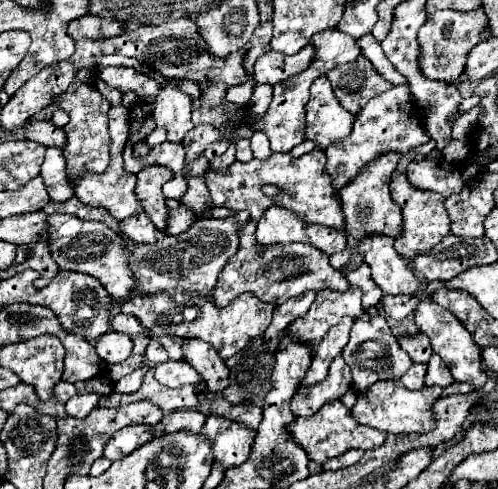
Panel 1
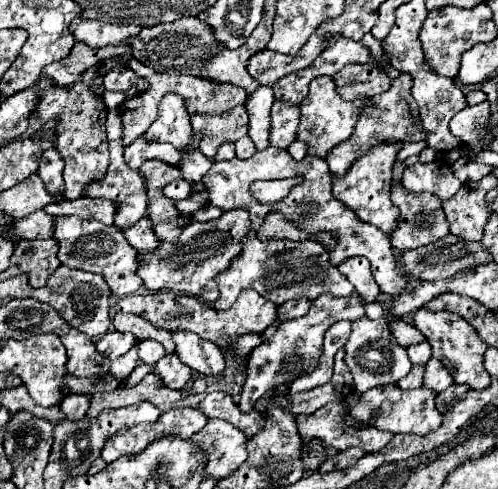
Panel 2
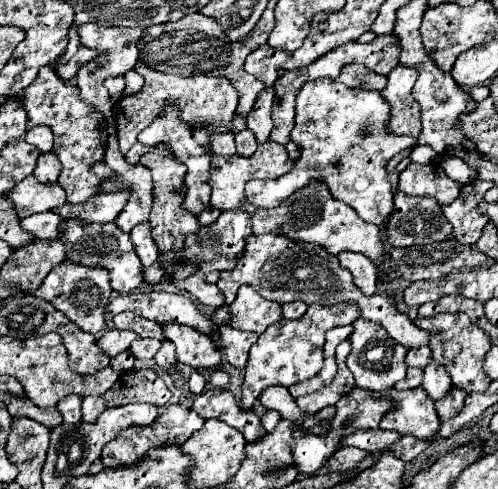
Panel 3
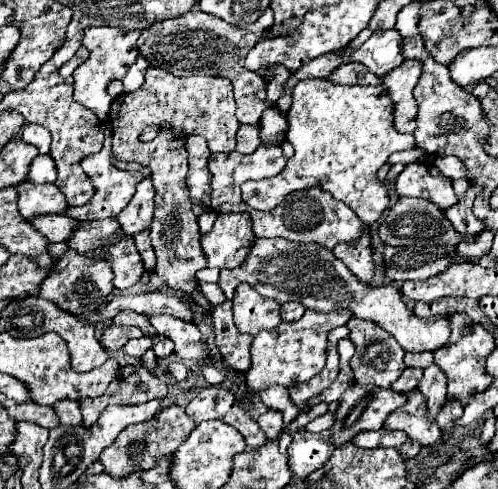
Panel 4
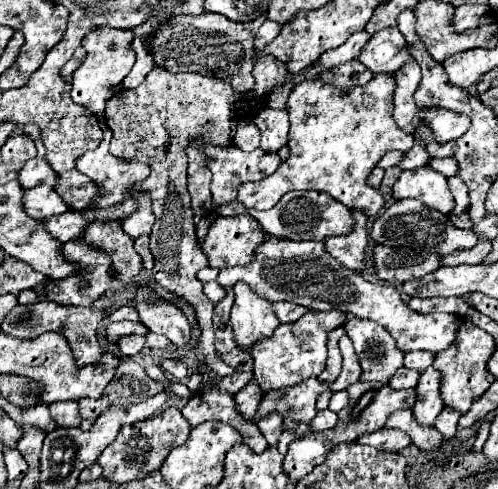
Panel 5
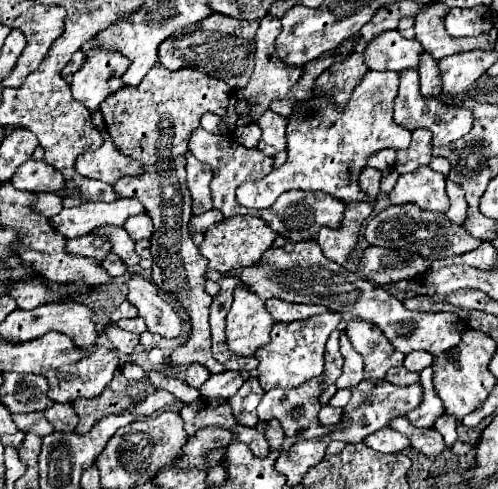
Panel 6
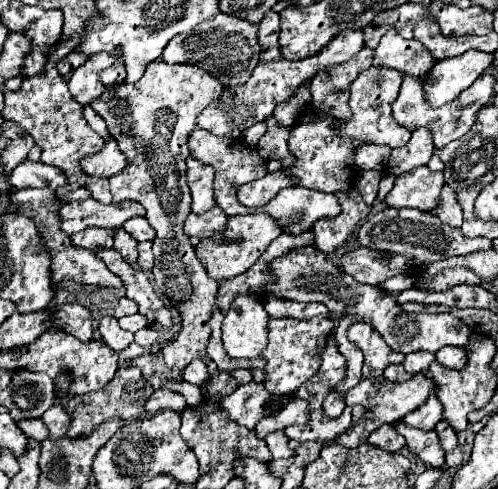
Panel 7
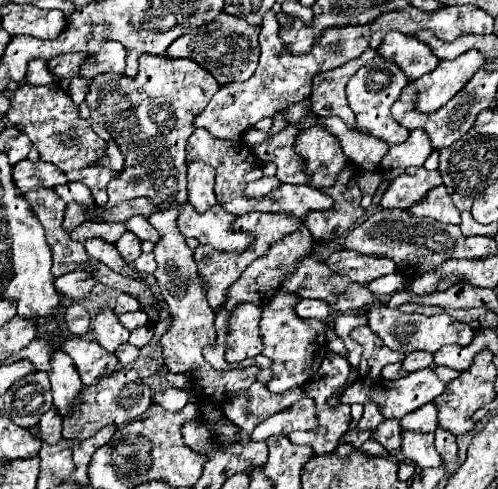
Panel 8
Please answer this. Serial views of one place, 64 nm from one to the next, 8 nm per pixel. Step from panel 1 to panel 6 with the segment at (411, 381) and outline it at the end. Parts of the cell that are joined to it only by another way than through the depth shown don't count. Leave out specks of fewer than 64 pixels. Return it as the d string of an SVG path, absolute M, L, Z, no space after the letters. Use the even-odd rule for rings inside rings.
M398 366L398 368L392 368L392 372L388 372L386 380L392 384L398 384L398 386L400 384L414 384L414 382L418 382L418 374L406 370L404 366Z

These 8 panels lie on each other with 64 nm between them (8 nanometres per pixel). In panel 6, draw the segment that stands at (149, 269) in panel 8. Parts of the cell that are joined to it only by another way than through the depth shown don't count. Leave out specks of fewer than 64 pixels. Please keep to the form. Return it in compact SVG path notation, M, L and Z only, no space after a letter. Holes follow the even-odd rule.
M138 240L136 242L136 254L140 256L140 266L142 268L152 268L152 254L150 254L150 242L148 240Z

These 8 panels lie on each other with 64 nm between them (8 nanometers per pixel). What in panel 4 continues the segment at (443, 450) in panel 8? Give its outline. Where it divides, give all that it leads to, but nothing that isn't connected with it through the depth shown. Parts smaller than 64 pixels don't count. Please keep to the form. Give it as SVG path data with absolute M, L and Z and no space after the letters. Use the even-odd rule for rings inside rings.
M454 398L446 400L446 404L440 408L440 412L436 416L436 422L442 428L442 432L448 432L454 428L454 420L462 416L462 408L464 406L458 400L454 400Z

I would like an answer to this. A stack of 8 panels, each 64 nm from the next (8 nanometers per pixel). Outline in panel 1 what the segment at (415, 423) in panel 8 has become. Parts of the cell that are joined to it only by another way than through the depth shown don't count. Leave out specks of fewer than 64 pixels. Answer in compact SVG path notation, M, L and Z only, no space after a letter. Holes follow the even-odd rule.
M432 354L432 358L428 360L428 372L426 372L426 386L450 386L454 380L452 380L452 374L448 370L448 366L440 360L440 356Z

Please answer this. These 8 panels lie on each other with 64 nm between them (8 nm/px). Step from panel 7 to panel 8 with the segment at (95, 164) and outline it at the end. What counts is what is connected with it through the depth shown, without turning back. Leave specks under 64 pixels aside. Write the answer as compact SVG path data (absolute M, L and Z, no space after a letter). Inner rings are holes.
M110 140L110 142L108 142L108 148L106 148L106 156L104 156L102 160L96 160L96 162L98 162L100 166L106 166L106 168L114 170L114 172L120 172L122 166L124 166L124 156L122 156L122 152L118 150L116 142Z

